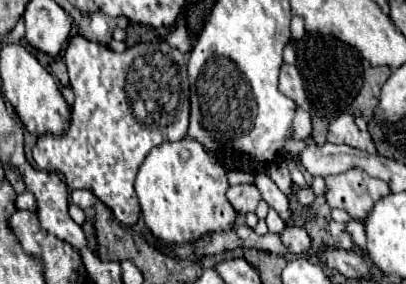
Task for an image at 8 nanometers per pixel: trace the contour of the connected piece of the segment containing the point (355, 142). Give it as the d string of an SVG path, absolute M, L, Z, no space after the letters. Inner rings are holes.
M351 113L339 115L331 125L327 133L327 143L345 143L355 149L363 149L367 153L377 153L377 145L369 131L361 131L355 123L355 117Z

